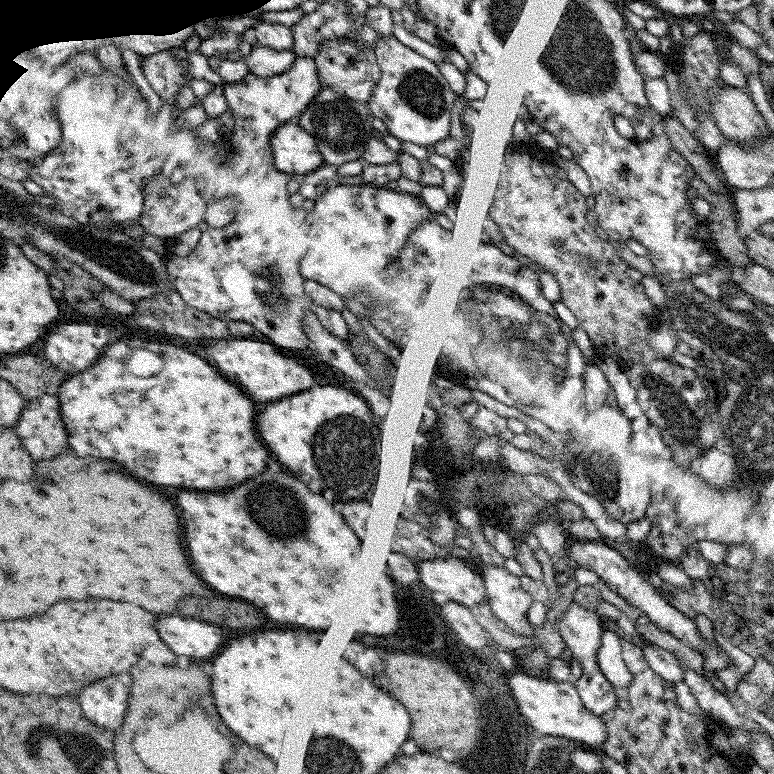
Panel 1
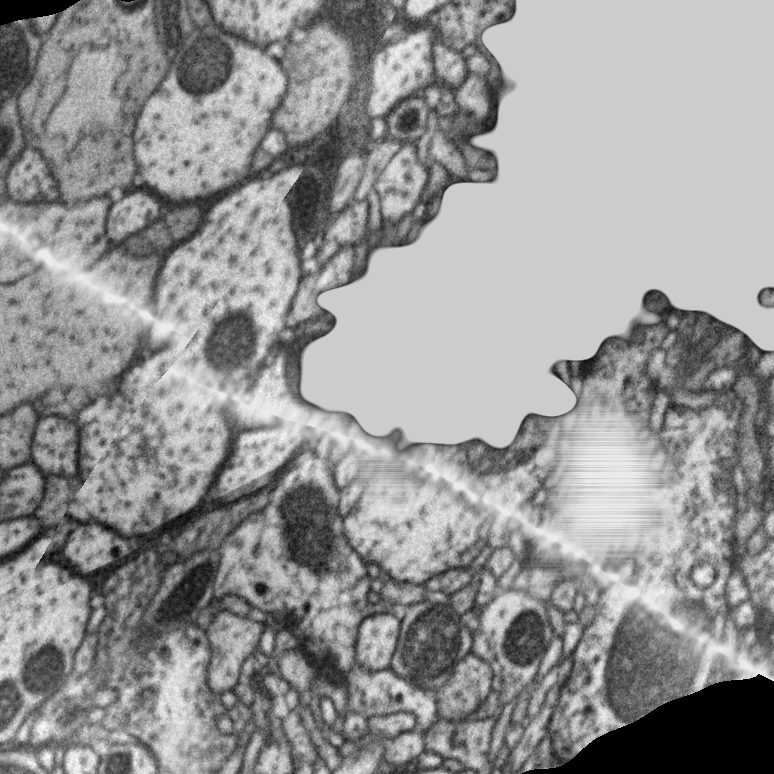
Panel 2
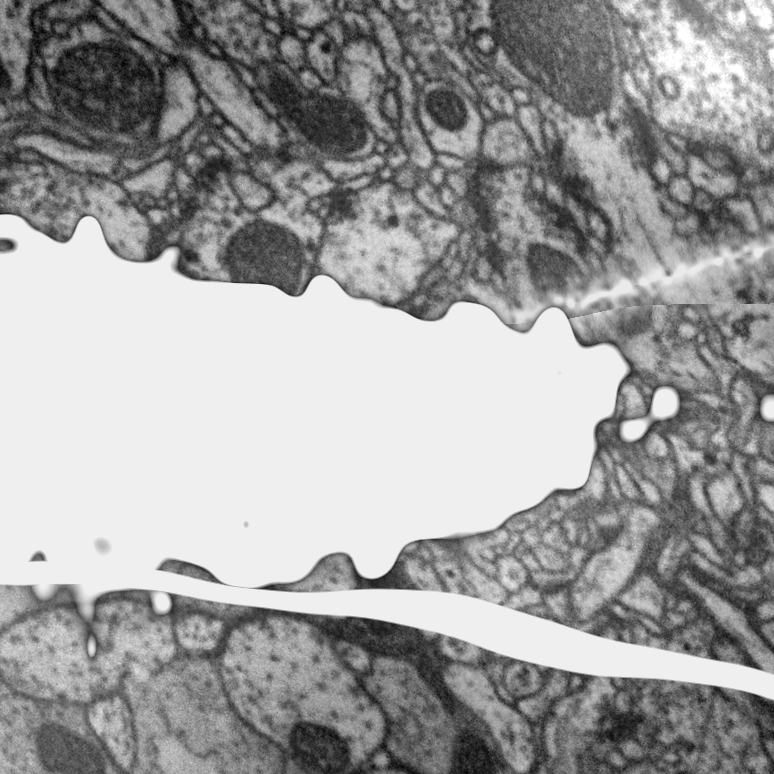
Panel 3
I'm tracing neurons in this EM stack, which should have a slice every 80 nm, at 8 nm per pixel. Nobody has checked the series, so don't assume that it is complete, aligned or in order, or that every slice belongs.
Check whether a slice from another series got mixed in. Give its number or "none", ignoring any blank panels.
none

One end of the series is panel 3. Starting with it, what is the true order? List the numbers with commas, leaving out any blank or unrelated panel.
3, 2, 1

